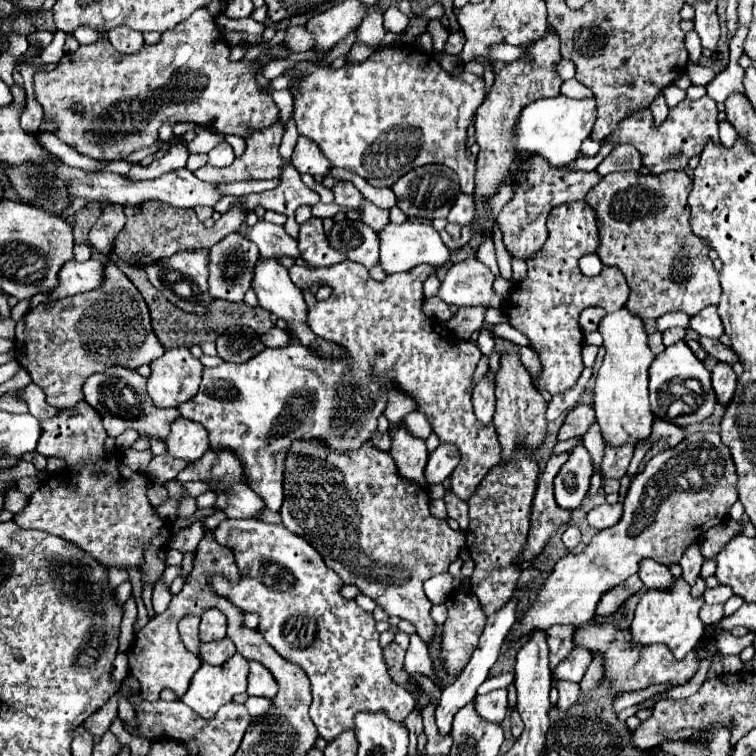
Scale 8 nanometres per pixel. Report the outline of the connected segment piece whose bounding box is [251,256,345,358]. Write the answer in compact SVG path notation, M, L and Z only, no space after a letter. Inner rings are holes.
M259 256L257 266L255 266L255 270L253 270L253 286L251 286L251 288L255 290L259 304L261 304L265 310L269 310L271 314L275 314L277 318L283 318L283 320L287 322L287 326L295 332L295 336L297 336L301 342L305 342L305 346L311 346L313 350L319 350L319 352L323 352L323 354L329 356L329 358L343 358L345 350L343 350L341 346L333 346L331 342L323 342L321 338L317 338L317 336L309 330L309 326L307 326L307 304L305 304L305 300L303 300L303 294L301 294L301 290L291 282L291 278L289 278L289 274L287 274L287 268L283 268L277 258L263 258L263 256Z

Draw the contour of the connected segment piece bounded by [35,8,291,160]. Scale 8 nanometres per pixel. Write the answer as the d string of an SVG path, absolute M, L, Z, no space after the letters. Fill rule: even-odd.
M195 10L185 22L161 34L161 40L153 46L143 46L135 54L121 54L113 50L111 42L99 40L95 44L79 46L73 54L65 54L53 70L39 70L35 74L35 98L45 110L45 118L59 122L57 138L65 140L79 154L95 160L119 160L151 146L159 138L159 128L163 124L195 122L199 126L221 132L223 136L235 134L239 138L249 138L249 134L269 128L279 120L279 108L265 88L257 84L257 74L271 60L289 58L291 50L285 42L275 44L259 56L259 60L229 60L229 44L223 40L215 18L205 10ZM73 102L85 106L85 116L77 116L71 110Z

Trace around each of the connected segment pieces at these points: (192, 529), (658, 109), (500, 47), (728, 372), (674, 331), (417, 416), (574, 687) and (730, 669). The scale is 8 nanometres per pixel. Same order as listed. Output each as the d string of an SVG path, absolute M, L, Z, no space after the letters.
M197 521L192 525L181 529L174 535L169 542L169 547L177 549L182 553L194 552L203 535L203 522Z
M663 94L657 96L655 102L653 102L649 108L651 108L651 112L653 112L655 124L657 124L657 126L663 124L663 120L667 118L667 112L669 112L669 106L667 106L667 102L665 102L665 96L663 96Z
M497 44L489 52L495 60L505 60L505 62L515 62L515 60L527 58L525 48L515 48L515 46L507 46L507 44Z
M719 362L711 372L711 382L719 404L727 404L735 392L735 382L737 382L737 376L733 374L731 366Z
M669 328L663 332L663 344L669 346L669 344L675 344L679 340L683 340L685 336L685 328Z
M409 412L405 418L405 428L409 428L409 432L421 440L427 440L431 434L431 426L427 422L427 418L421 412Z
M557 682L557 690L559 690L559 702L557 708L567 710L575 704L577 696L579 696L579 684L571 684L571 682Z
M738 655L723 656L723 670L725 674L737 673L743 669L743 662Z

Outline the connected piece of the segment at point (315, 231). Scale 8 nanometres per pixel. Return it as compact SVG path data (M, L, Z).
M311 218L301 224L299 250L303 260L311 266L333 266L337 262L345 262L345 254L339 254L339 250L329 246L321 218Z

